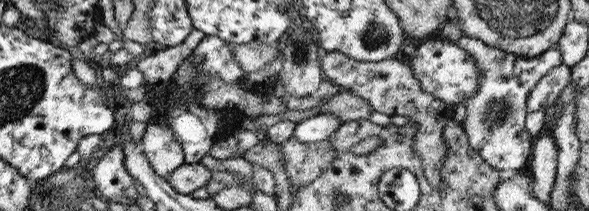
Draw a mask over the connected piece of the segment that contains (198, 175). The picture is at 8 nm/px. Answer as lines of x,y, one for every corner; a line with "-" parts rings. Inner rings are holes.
200,161
192,164
184,163
171,172
166,179
176,192
190,195
191,192
204,188
213,172

